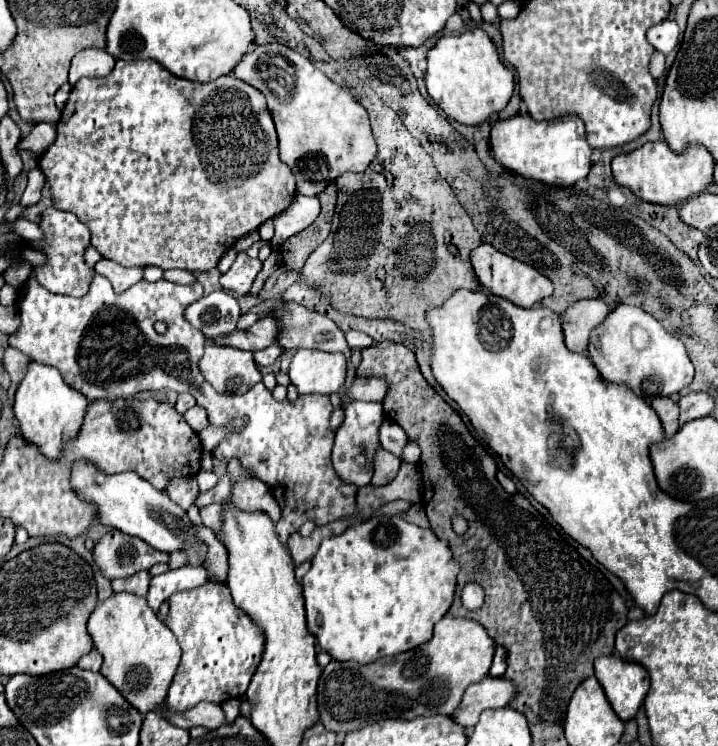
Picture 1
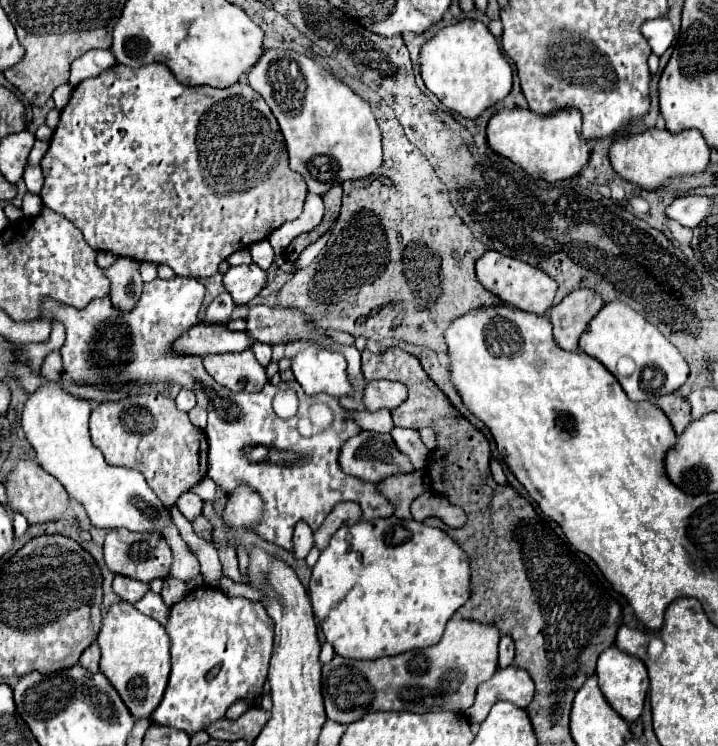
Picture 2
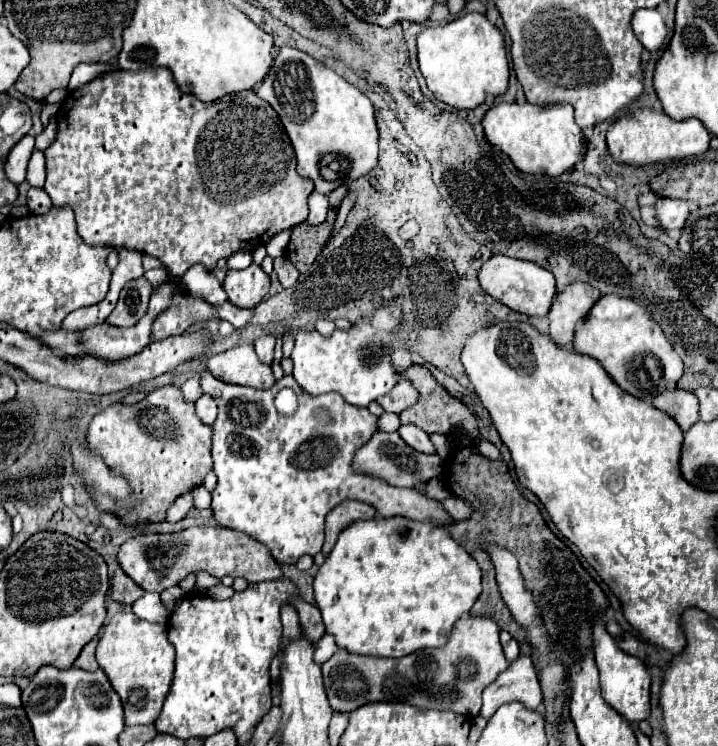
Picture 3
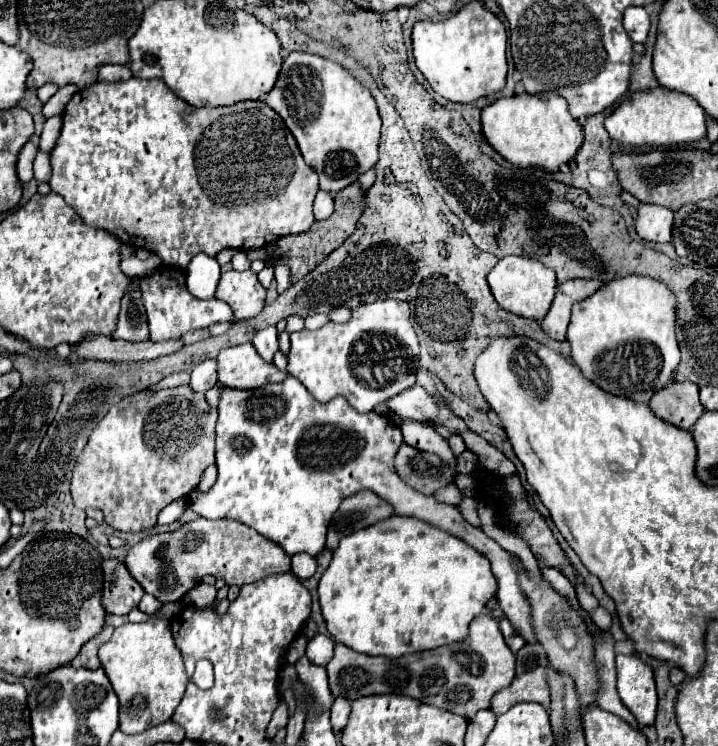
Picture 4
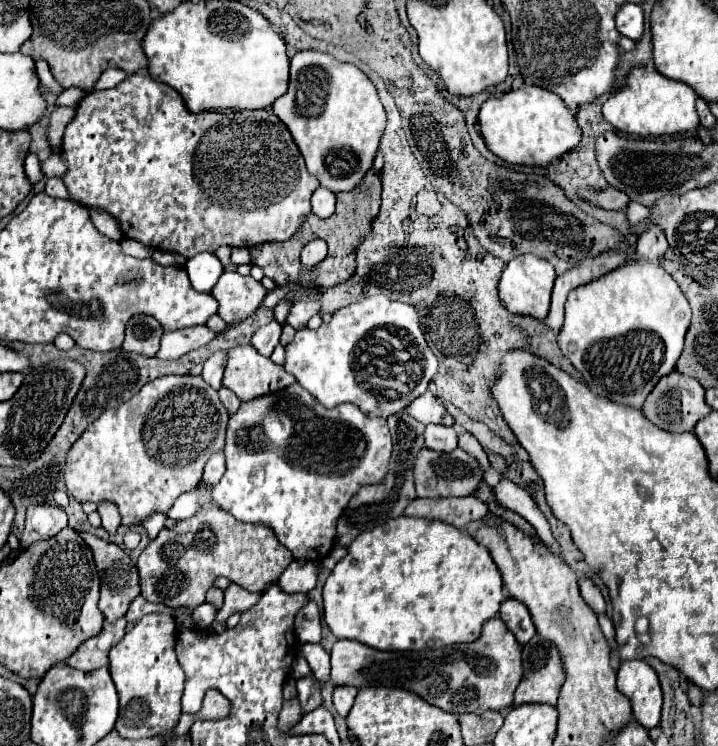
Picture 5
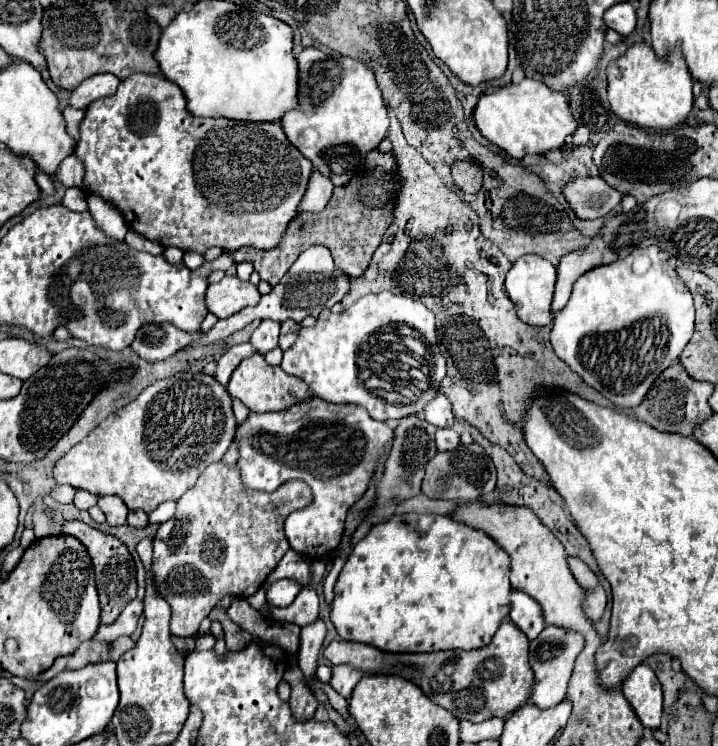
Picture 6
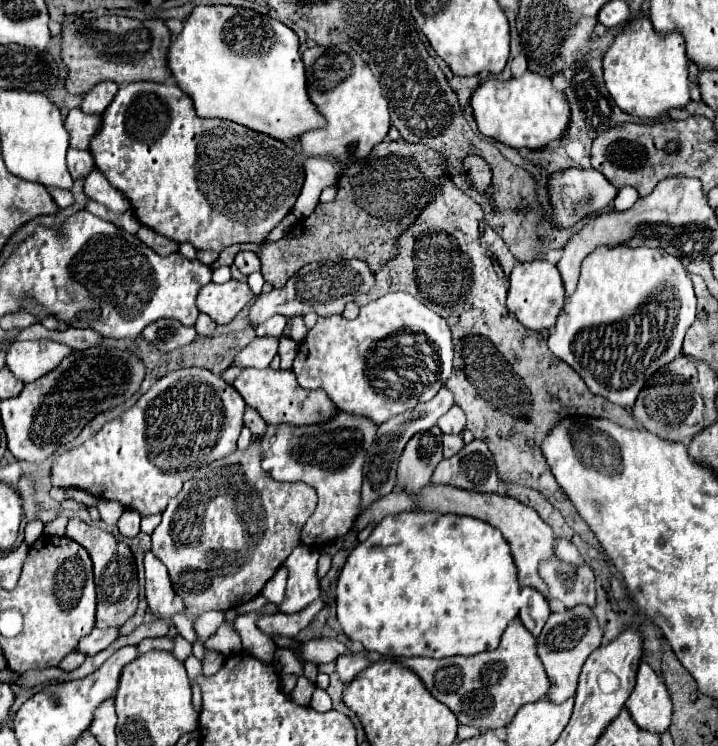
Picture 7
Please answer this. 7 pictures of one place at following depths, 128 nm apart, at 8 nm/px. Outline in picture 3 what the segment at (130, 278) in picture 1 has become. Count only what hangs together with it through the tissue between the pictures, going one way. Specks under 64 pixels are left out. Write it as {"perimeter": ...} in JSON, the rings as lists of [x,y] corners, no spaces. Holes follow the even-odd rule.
{"perimeter":[[[140,276],[136,280],[128,280],[120,292],[120,300],[112,314],[106,318],[106,324],[130,328],[140,322],[140,316],[148,310],[148,300],[152,294],[152,284]]]}

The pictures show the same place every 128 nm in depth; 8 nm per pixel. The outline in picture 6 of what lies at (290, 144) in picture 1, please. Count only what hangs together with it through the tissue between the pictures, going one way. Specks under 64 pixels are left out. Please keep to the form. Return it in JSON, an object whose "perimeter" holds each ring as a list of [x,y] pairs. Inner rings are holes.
{"perimeter":[[[304,48],[298,54],[298,66],[300,66],[300,96],[298,96],[300,108],[286,112],[282,120],[282,128],[288,140],[314,164],[314,168],[330,176],[334,186],[344,186],[350,182],[352,176],[356,176],[356,172],[364,168],[366,154],[378,148],[378,144],[386,136],[390,120],[386,114],[382,92],[376,84],[372,68],[350,56],[328,54],[328,62],[326,62],[326,54],[322,50]]]}

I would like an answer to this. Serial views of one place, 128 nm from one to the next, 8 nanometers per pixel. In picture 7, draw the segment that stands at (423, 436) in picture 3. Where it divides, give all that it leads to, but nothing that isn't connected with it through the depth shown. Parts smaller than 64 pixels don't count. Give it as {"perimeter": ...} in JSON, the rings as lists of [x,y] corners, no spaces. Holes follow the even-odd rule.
{"perimeter":[[[446,434],[442,444],[444,444],[444,458],[456,456],[456,452],[460,452],[464,448],[464,440],[458,434]]]}

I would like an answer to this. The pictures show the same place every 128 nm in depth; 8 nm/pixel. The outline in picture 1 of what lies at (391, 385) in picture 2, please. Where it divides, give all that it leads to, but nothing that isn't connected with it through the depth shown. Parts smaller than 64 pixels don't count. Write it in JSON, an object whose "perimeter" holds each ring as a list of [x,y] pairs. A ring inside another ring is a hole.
{"perimeter":[[[356,378],[348,396],[350,400],[364,400],[364,402],[382,402],[388,394],[388,382],[382,378]]]}

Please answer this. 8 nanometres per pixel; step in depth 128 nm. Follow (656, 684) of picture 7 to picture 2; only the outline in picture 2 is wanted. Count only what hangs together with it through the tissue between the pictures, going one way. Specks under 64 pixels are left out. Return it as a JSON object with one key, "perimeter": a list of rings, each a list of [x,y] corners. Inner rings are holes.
{"perimeter":[[[616,646],[606,648],[598,658],[596,676],[600,680],[600,690],[602,690],[604,698],[624,720],[634,722],[636,718],[640,718],[644,700],[646,700],[646,692],[648,692],[648,684],[650,684],[648,672],[646,672],[646,666],[642,660],[636,660],[634,656],[618,650]]]}

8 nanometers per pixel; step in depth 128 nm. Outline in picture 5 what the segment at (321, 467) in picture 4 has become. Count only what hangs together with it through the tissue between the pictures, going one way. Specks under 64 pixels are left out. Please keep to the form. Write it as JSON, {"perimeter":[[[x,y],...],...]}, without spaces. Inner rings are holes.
{"perimeter":[[[292,384],[282,392],[276,394],[268,394],[268,396],[260,396],[256,400],[244,402],[240,406],[240,410],[236,414],[230,416],[228,422],[228,432],[226,432],[226,446],[224,446],[224,454],[226,454],[226,474],[222,476],[222,480],[218,482],[218,486],[212,488],[212,498],[216,500],[216,504],[230,512],[236,520],[244,520],[244,522],[254,522],[254,524],[264,524],[270,526],[276,534],[276,538],[280,540],[280,544],[284,544],[296,560],[310,560],[310,562],[322,562],[328,552],[334,548],[334,538],[336,538],[336,522],[342,514],[342,510],[348,506],[350,498],[366,484],[378,484],[382,482],[382,478],[388,472],[388,464],[390,464],[390,456],[392,456],[392,436],[386,424],[386,418],[378,418],[378,416],[368,416],[364,412],[360,412],[360,408],[356,408],[354,404],[340,404],[336,408],[324,408],[318,404],[316,398],[310,396],[310,392],[306,392],[300,384]],[[184,494],[184,496],[178,496],[178,500],[174,500],[174,504],[166,516],[172,520],[184,520],[184,518],[196,514],[198,508],[200,508],[200,504],[198,504],[196,494]]]}

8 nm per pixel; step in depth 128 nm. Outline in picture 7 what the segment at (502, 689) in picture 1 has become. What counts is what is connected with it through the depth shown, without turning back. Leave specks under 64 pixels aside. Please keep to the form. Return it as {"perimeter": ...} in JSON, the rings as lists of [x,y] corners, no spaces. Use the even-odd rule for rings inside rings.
{"perimeter":[[[578,604],[576,608],[564,610],[564,612],[552,612],[542,634],[538,636],[538,656],[546,668],[546,674],[552,682],[552,688],[548,692],[548,698],[556,704],[568,700],[576,692],[580,668],[584,666],[586,658],[602,644],[602,628],[598,626],[598,620],[590,608],[584,608],[584,604]]]}

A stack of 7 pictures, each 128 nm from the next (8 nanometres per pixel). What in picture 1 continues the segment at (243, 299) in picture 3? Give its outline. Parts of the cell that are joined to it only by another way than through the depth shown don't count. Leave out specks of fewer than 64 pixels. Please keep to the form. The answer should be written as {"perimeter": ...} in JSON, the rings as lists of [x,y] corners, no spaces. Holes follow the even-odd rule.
{"perimeter":[[[238,252],[238,258],[232,264],[232,268],[226,274],[222,274],[220,284],[226,290],[232,290],[234,294],[246,296],[260,270],[262,270],[262,262],[258,258],[252,260],[252,258],[248,258],[246,252]]]}

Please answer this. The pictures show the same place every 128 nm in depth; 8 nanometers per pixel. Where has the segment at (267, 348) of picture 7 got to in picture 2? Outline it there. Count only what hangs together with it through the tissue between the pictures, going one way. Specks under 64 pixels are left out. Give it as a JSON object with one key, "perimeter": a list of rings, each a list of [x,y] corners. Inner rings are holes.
{"perimeter":[[[182,388],[182,390],[178,392],[178,396],[176,396],[176,404],[178,404],[178,408],[180,408],[182,412],[192,410],[192,408],[196,406],[196,396],[194,396],[194,392],[188,390],[188,388]]]}

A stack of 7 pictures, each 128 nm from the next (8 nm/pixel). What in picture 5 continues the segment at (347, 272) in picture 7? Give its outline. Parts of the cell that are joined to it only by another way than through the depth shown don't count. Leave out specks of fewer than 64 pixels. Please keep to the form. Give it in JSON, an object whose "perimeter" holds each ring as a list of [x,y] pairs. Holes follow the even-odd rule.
{"perimeter":[[[324,240],[308,242],[300,254],[302,272],[312,272],[312,268],[316,268],[316,264],[320,264],[320,260],[324,260],[326,254],[328,254],[328,246]],[[288,280],[288,284],[284,286],[276,286],[274,290],[270,290],[260,308],[264,310],[274,310],[276,304],[282,300],[282,298],[290,298],[292,300],[292,306],[290,306],[290,312],[288,312],[288,318],[286,322],[300,330],[300,328],[306,328],[308,320],[316,314],[320,314],[320,296],[322,296],[322,288],[318,286],[306,286],[306,284],[300,284],[298,280]],[[194,326],[194,328],[182,328],[182,330],[166,332],[162,336],[162,346],[160,346],[156,358],[176,360],[190,350],[206,346],[216,336],[220,336],[220,332],[214,332],[208,326]]]}

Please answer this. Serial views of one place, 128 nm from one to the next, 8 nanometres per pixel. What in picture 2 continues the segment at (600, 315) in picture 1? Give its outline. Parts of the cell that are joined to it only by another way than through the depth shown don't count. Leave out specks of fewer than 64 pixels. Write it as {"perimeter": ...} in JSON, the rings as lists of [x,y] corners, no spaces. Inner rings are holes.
{"perimeter":[[[578,288],[570,292],[560,304],[550,310],[550,322],[554,326],[554,340],[562,350],[578,350],[578,338],[586,330],[588,322],[600,312],[604,300],[590,288]]]}

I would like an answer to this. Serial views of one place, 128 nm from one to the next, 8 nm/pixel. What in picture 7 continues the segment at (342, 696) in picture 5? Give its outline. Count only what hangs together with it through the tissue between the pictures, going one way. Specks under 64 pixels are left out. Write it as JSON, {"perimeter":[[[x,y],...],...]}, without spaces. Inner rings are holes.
{"perimeter":[[[358,648],[356,652],[344,654],[344,656],[340,656],[340,660],[336,660],[336,672],[340,674],[342,682],[348,684],[348,680],[352,680],[352,678],[354,678],[358,672],[362,672],[368,664],[370,664],[368,652]]]}

